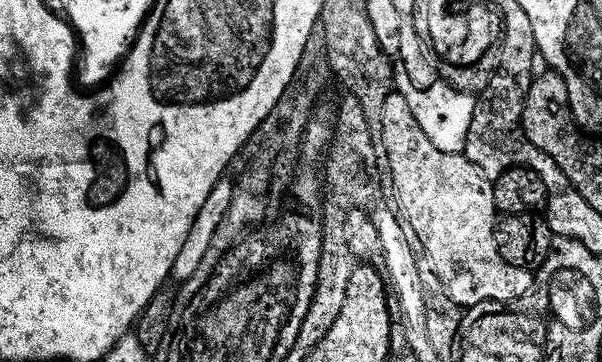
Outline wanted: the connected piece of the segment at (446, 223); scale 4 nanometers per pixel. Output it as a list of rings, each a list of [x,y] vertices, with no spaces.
[[[392,91],[385,99],[382,108],[382,138],[386,154],[389,155],[389,166],[392,172],[393,205],[401,209],[410,226],[417,231],[424,247],[434,275],[441,281],[451,299],[462,307],[480,305],[483,301],[516,301],[525,297],[533,288],[532,270],[513,267],[501,259],[495,242],[495,222],[497,210],[495,207],[495,191],[492,182],[487,181],[488,175],[478,165],[474,165],[464,157],[463,153],[450,153],[438,150],[426,137],[421,127],[414,121],[407,106],[405,95]]]

